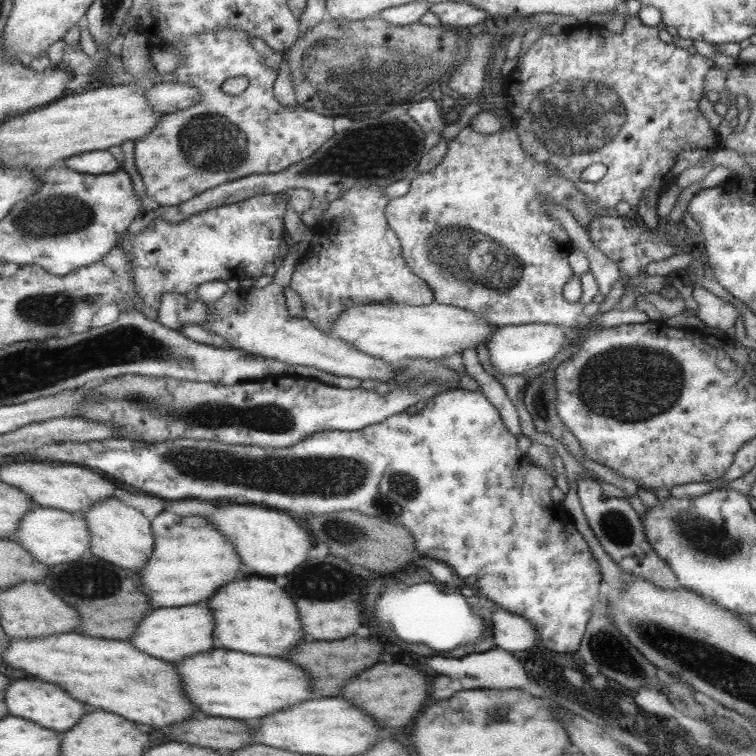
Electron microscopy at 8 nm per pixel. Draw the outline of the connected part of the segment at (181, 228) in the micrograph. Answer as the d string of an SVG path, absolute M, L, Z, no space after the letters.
M288 193L260 194L228 206L202 211L184 222L174 223L158 219L142 232L128 231L120 245L133 261L135 284L138 292L146 298L147 306L159 311L164 294L174 292L186 295L188 292L199 290L206 282L228 281L233 275L254 280L265 276L266 268L277 259L282 245L286 243L284 216L288 212L288 203Z

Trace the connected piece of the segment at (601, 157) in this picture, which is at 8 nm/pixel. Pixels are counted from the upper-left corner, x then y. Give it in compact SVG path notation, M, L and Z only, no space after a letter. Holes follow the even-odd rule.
M630 15L620 33L612 32L606 29L604 24L599 25L598 23L584 22L570 25L559 34L542 34L529 49L522 56L522 61L509 68L504 76L506 110L513 119L514 128L521 138L524 150L530 156L534 156L534 160L538 160L540 164L550 164L552 171L562 172L564 178L572 180L572 184L584 196L594 200L594 204L599 206L599 211L604 208L607 212L615 212L616 204L625 200L633 208L632 215L637 216L638 204L648 188L654 188L654 192L661 193L682 174L683 170L691 166L699 166L702 160L710 158L714 152L720 149L720 137L716 130L710 128L708 118L698 108L698 102L704 96L704 77L710 68L715 67L714 61L697 53L692 54L691 49L676 47L674 42L662 41L658 35L658 27L644 25L638 16ZM598 161L607 166L604 177L597 182L582 180L582 171Z

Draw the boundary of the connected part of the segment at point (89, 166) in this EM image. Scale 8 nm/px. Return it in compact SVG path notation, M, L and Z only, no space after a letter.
M96 150L94 152L84 152L78 156L70 156L64 160L68 167L85 172L86 174L110 174L122 169L122 164L118 158L108 150Z

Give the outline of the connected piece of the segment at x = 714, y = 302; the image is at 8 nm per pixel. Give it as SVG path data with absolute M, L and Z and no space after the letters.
M701 283L694 285L692 293L700 308L696 316L702 320L705 328L714 327L729 332L734 328L736 320L743 316L736 306L714 295Z

